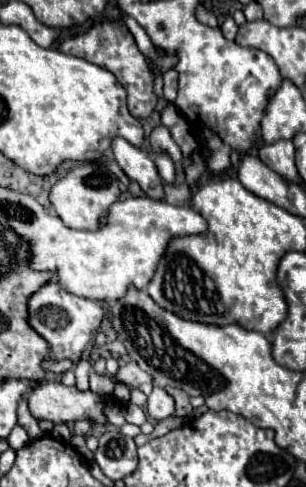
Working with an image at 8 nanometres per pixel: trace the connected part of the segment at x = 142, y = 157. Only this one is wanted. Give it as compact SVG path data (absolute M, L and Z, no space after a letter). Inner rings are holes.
M115 138L111 148L113 148L113 156L115 156L117 164L127 174L127 178L137 182L141 186L141 190L145 192L145 196L149 196L153 200L163 200L163 196L165 196L163 184L161 184L155 164L147 152L143 148L131 146L123 138Z

